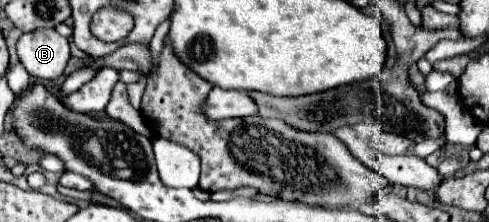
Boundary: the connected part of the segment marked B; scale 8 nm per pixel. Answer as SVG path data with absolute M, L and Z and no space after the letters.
M51 28L27 32L17 40L17 56L31 76L53 80L63 74L71 58L69 40Z

